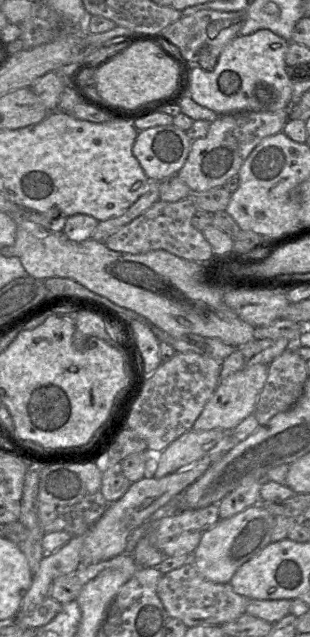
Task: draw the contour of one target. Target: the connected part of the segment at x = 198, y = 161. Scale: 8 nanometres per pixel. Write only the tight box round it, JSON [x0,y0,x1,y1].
[177,108,289,194]

